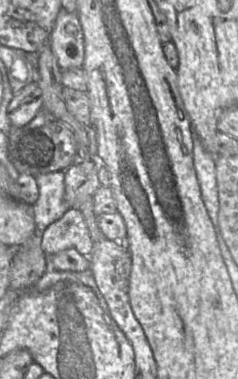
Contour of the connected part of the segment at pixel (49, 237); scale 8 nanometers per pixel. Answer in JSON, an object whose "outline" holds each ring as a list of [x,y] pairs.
{"outline":[[[75,208],[69,209],[59,220],[50,224],[41,232],[41,237],[42,249],[48,256],[74,248],[89,257],[94,246],[84,216]]]}

